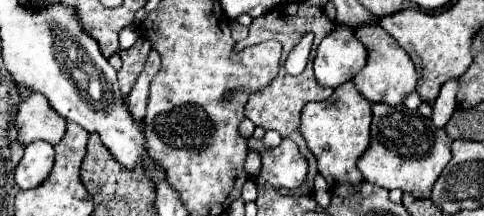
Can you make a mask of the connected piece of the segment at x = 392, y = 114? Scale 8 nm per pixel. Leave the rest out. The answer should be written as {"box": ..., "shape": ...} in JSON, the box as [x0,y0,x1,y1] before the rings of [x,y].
{"box":[358,103,452,199],"shape":[[[376,103],[372,107],[370,145],[358,159],[358,169],[364,181],[384,189],[400,189],[414,193],[420,199],[428,199],[432,185],[450,161],[452,139],[444,129],[434,127],[432,119],[422,117],[418,111],[406,109],[402,103],[392,107],[388,103]]]}

